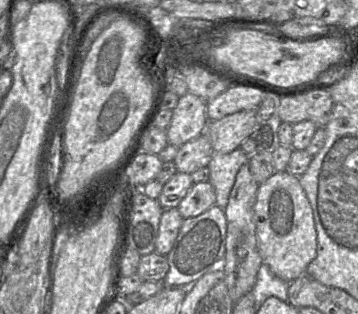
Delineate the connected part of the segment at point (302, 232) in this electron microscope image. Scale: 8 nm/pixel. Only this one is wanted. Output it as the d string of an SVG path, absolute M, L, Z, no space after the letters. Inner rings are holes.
M275 171L260 184L254 221L259 253L272 273L289 283L305 275L308 265L317 256L317 231L312 207L299 177L287 171Z

